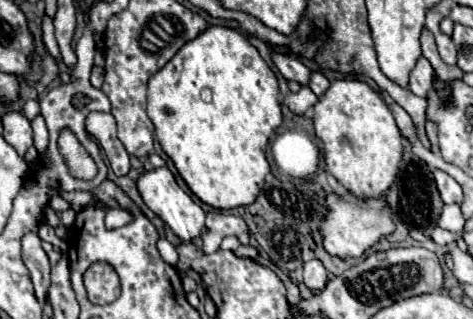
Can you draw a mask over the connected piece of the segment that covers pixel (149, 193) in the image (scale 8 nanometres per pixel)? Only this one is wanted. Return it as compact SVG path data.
M161 166L161 168L155 168L155 170L149 170L149 172L143 172L137 180L137 190L143 198L143 202L147 204L147 208L151 208L165 224L171 226L171 230L179 236L179 240L183 242L191 242L199 236L205 234L205 212L201 210L199 204L195 204L189 194L185 194L179 184L175 182L173 174Z

